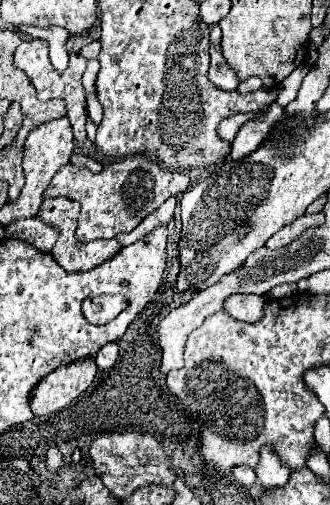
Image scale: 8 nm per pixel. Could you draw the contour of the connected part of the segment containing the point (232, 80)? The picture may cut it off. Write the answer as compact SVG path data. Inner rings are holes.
M212 25L210 31L210 81L218 87L218 89L226 89L226 91L235 91L240 83L240 79L236 77L236 73L230 69L230 65L224 61L222 53L220 53L220 27Z

